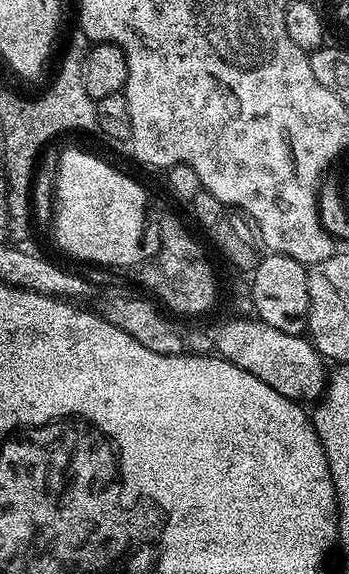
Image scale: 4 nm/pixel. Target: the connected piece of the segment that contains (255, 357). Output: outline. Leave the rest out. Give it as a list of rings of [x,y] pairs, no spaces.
[[[249,316],[228,321],[216,333],[216,349],[225,361],[231,361],[244,373],[252,375],[255,381],[268,383],[272,391],[280,391],[280,395],[299,403],[317,402],[325,394],[328,365],[313,341],[302,335],[276,331],[276,327],[268,327],[268,323]]]

